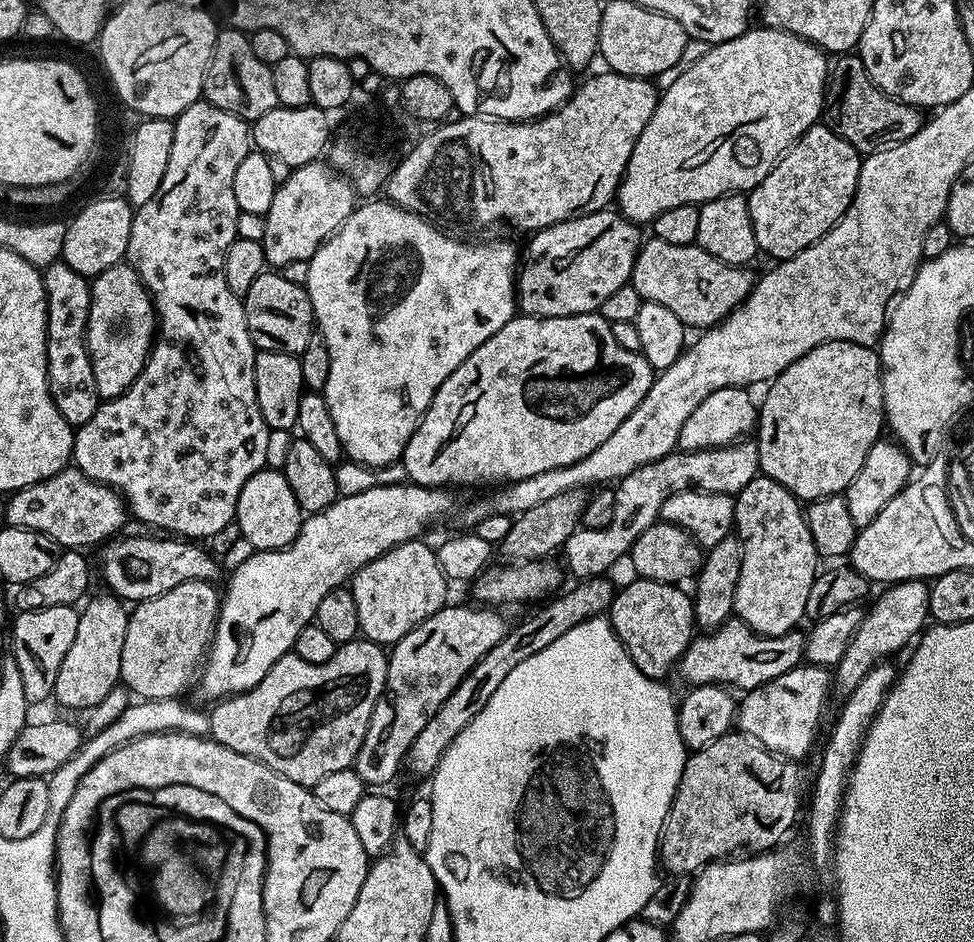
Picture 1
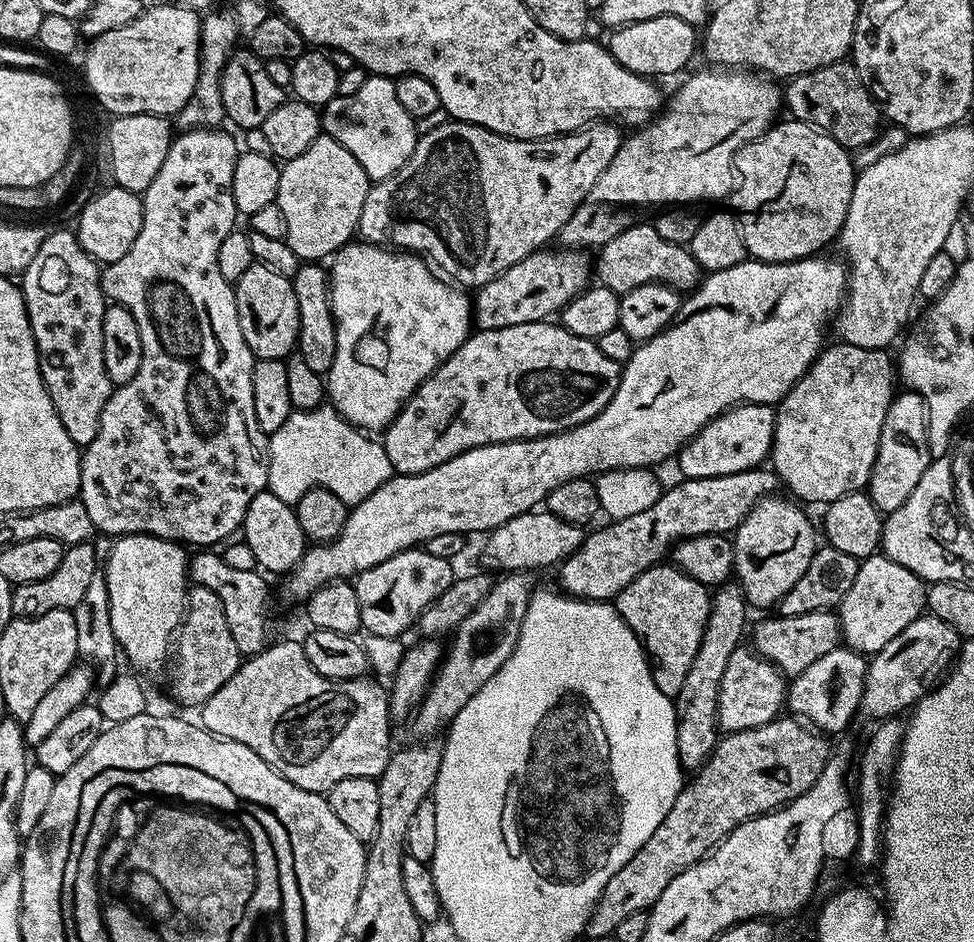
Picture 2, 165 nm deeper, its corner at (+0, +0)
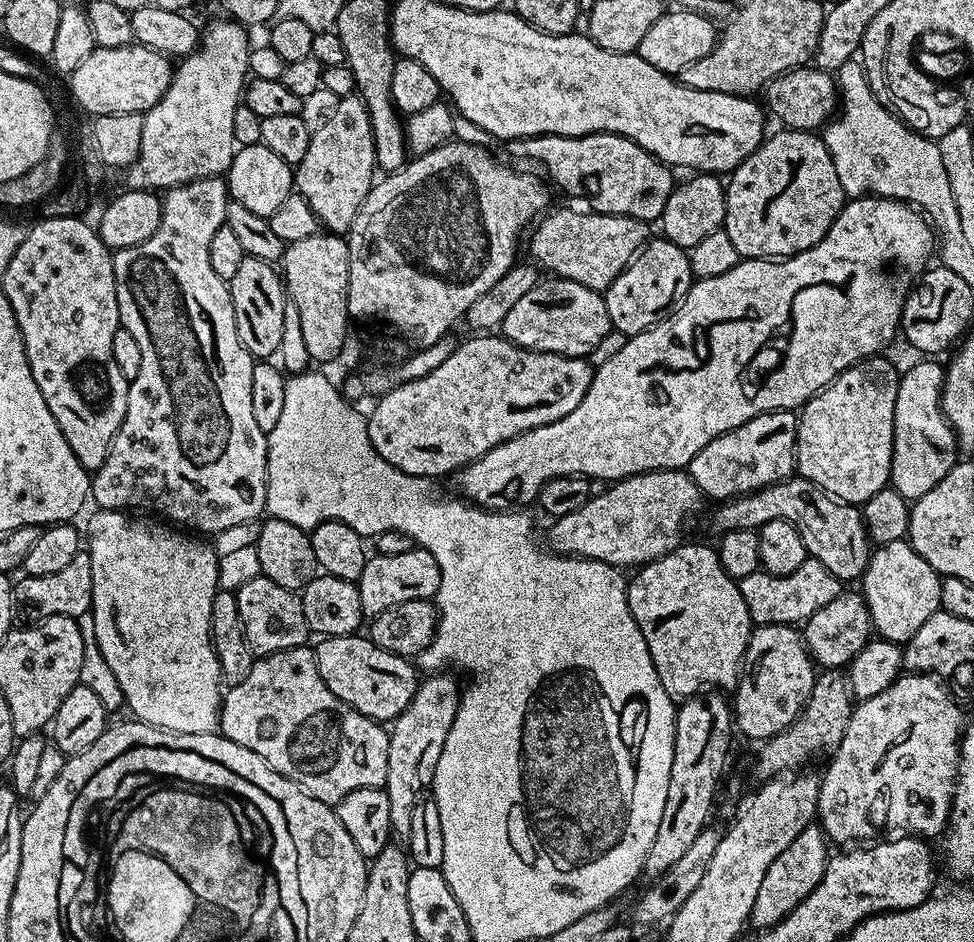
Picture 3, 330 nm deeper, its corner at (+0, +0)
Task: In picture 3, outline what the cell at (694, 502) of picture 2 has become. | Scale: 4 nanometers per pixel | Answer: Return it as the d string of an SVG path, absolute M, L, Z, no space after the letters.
M793 474L777 484L749 492L747 496L734 496L715 505L717 533L737 531L740 528L758 530L771 520L785 520L798 530L811 559L822 562L830 574L842 582L859 581L867 570L868 560L874 551L868 539L861 509L854 504L846 504L823 492L805 476Z

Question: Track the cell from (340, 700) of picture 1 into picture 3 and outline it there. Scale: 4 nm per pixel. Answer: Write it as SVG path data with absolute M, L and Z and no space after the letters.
M311 647L291 648L261 655L242 682L231 685L220 702L219 735L258 754L278 774L293 780L318 802L335 806L350 790L383 788L386 782L389 729L381 721L366 718L322 682L316 654Z

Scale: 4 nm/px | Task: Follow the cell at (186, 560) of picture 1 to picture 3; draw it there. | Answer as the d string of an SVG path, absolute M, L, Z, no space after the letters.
M261 574L258 578L250 578L250 582L245 582L235 594L238 614L242 618L242 630L253 653L281 652L291 648L303 648L309 643L310 633L306 614L302 614L300 592L278 586L278 582L270 582L270 578Z

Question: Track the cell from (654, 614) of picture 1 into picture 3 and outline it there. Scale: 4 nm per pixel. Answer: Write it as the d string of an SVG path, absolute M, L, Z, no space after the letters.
M684 542L673 552L643 565L637 572L640 573L633 580L631 577L627 581L628 605L634 622L638 622L638 630L642 630L642 638L646 638L662 690L666 690L674 702L683 702L709 686L720 690L735 689L754 625L739 583L723 568L719 551L704 544Z

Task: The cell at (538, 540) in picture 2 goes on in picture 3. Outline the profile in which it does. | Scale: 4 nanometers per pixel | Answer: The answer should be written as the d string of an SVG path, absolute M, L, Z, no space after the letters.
M684 470L627 476L605 487L598 497L589 496L586 506L574 510L574 514L555 517L546 544L551 551L562 556L602 560L621 570L628 570L631 564L643 566L680 547L680 535L688 519L699 510L700 500L700 487Z

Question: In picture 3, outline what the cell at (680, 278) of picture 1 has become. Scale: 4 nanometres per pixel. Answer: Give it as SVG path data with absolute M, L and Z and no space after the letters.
M572 208L549 211L531 229L532 241L528 248L532 251L531 259L543 271L544 268L548 271L545 273L570 282L582 282L582 286L590 286L590 290L603 293L605 288L612 285L614 278L618 278L618 274L628 268L629 262L635 260L637 252L648 243L649 225L633 216L583 211L575 212Z

